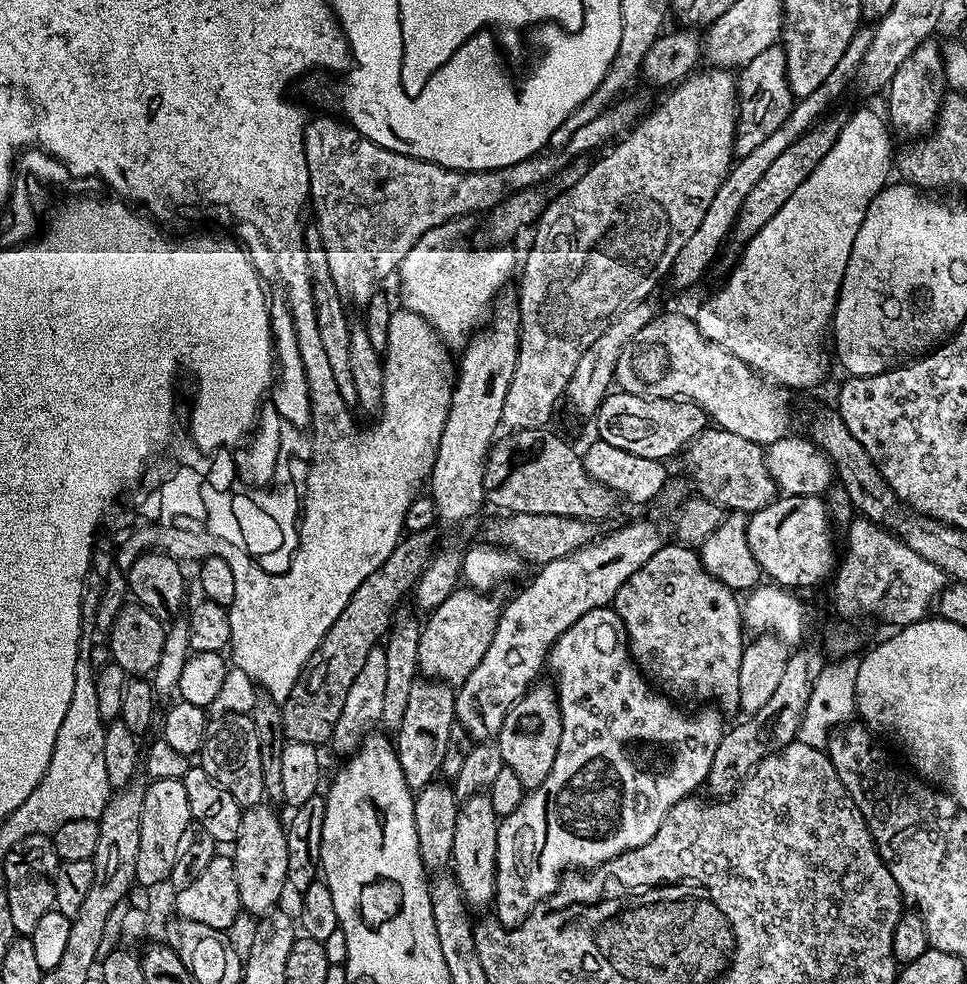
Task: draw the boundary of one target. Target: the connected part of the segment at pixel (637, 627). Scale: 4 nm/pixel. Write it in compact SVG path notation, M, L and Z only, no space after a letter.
M665 543L642 570L630 574L614 607L624 623L632 659L645 673L652 672L651 679L669 697L717 700L725 713L740 712L738 670L746 643L742 604L737 593L702 566L695 547Z

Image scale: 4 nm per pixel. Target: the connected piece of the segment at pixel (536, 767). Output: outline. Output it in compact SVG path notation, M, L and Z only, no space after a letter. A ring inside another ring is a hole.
M537 682L529 688L526 695L506 714L506 722L502 722L502 730L498 743L502 750L505 765L522 782L525 790L542 786L546 782L546 774L554 766L554 758L558 758L558 746L562 742L562 714L560 698L555 687Z

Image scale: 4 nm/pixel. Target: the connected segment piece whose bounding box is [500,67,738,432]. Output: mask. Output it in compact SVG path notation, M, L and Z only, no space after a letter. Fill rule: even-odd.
M706 68L697 71L686 80L681 80L667 94L668 97L653 110L649 111L617 143L616 149L609 156L601 158L597 164L592 164L587 169L581 171L579 178L573 180L571 184L563 189L561 196L556 196L547 201L544 205L544 212L534 225L536 233L532 236L532 245L528 248L528 257L523 257L522 272L524 277L520 280L520 296L518 303L520 306L520 349L518 350L518 362L514 366L514 378L510 378L510 390L506 390L506 403L502 406L501 425L512 432L521 432L531 428L543 428L549 423L552 411L556 408L556 403L562 400L567 393L568 383L574 374L574 366L578 366L578 358L598 342L602 335L602 330L610 326L616 317L622 315L627 308L635 304L641 304L643 300L649 299L652 291L669 275L672 263L676 259L682 246L694 236L694 232L701 225L706 215L706 210L710 207L710 202L714 199L714 194L722 186L722 182L727 178L728 172L734 165L734 149L736 147L736 121L738 119L738 97L736 95L736 76L729 69Z

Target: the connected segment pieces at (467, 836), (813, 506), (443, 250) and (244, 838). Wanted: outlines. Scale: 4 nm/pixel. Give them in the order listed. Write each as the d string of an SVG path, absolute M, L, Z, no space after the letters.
M487 794L472 796L460 804L458 822L454 826L454 846L450 861L451 871L454 873L458 886L462 890L465 901L469 905L493 903L496 894L496 851L498 850L498 817L494 814L494 806Z
M781 495L762 510L748 516L746 538L750 542L750 550L754 550L754 558L758 562L761 573L771 583L779 584L781 588L789 590L812 588L829 571L828 576L834 568L832 548L828 545L828 524L830 525L830 520L826 515L826 504L820 496Z
M438 229L426 233L412 250L403 258L398 269L400 276L400 296L404 299L403 307L409 312L417 312L426 322L432 324L441 340L449 349L460 350L470 337L487 321L494 301L508 284L512 271L517 271L518 256L508 246L487 246L488 248L463 248L458 244L458 234L438 234Z
M261 802L242 811L242 822L238 838L231 849L232 864L238 878L238 898L245 913L253 912L259 918L275 909L280 895L286 891L287 878L287 834L286 824L275 812L271 803Z

